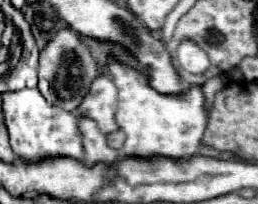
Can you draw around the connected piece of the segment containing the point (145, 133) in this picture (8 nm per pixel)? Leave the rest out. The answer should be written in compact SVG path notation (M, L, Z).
M109 60L109 72L113 76L115 86L119 88L117 126L125 132L127 140L121 148L121 158L137 156L137 158L171 158L185 160L191 156L221 155L215 149L201 145L207 112L203 108L203 92L201 86L189 86L189 92L183 96L161 96L149 88L147 72L139 72L133 68L125 68L115 60Z

